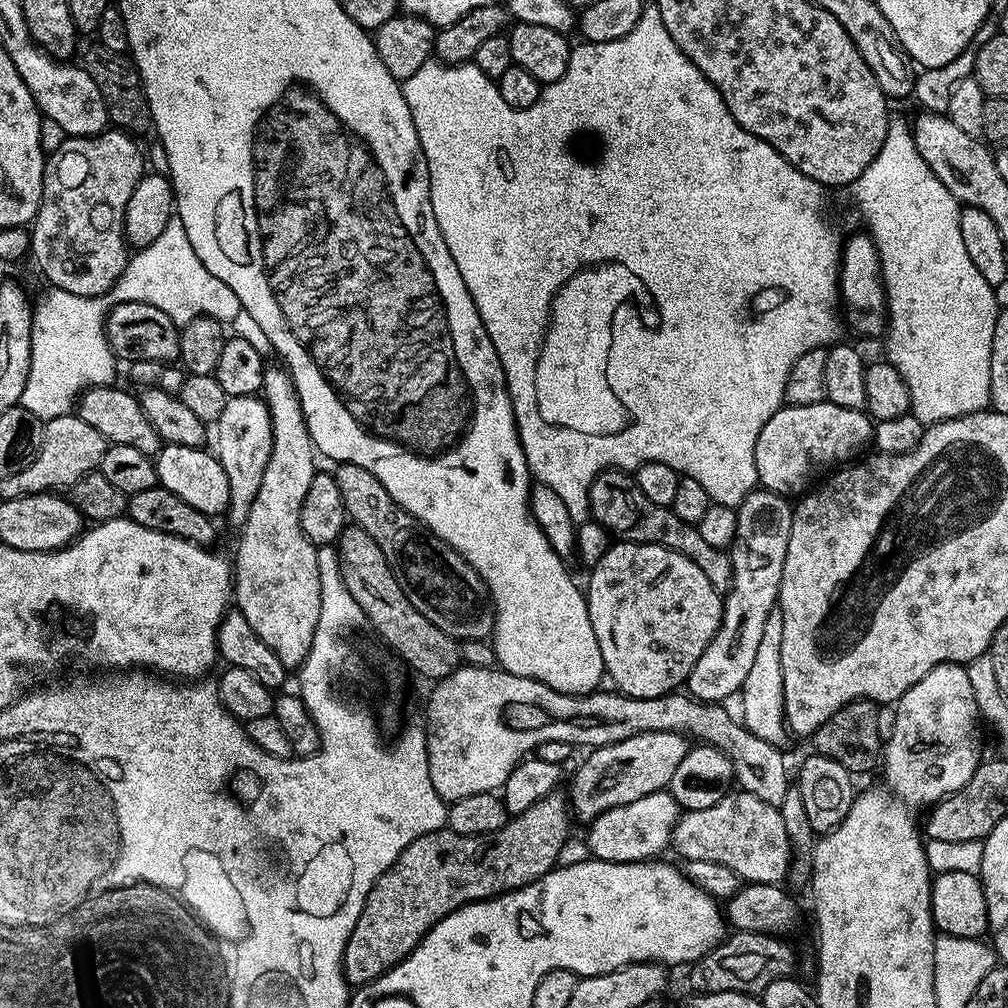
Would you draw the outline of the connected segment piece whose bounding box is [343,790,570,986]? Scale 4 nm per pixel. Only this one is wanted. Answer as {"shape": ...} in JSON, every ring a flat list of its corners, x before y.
{"shape":[[554,790,549,796,534,802,534,806,525,812,513,815,504,827,486,836,459,836,457,832,441,830,410,842,410,846,402,850,391,868,386,869,374,882,362,914,349,935,343,956,347,983,352,986,371,984,383,972,389,972,395,964,402,963,419,946,421,938,455,908,473,904,476,900,490,900,494,896,501,896,503,892,512,892,552,871,557,867,558,850,562,850,562,846,570,839,568,818,570,820,569,801]]}

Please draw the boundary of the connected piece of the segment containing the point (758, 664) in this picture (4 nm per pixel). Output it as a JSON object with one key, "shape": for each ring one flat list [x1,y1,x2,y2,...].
{"shape":[[773,610,766,618,766,626,762,629,762,642,758,646,758,655,754,657,754,666,750,666,750,674,746,674,746,682,742,689,744,696,744,716,742,723,758,738,780,746,790,736,784,716,784,683,782,682,782,614]]}

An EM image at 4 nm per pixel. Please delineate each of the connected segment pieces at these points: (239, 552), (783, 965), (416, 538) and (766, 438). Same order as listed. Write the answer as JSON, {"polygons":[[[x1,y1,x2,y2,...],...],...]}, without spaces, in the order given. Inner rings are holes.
{"polygons":[[[265,367,262,399,268,407,272,423,272,453,270,462,266,462,266,474,262,474,262,486,258,486,258,494,250,506,246,522,239,529,240,545,236,548,236,560,234,556,234,604,246,618,246,622,254,626,254,634,258,634,258,638,262,638,262,642,266,642,266,646,270,646,270,650,278,654,278,662,282,662,284,669,292,670,307,661,320,617,317,545,308,541,306,534,302,534,300,521,306,490,310,490,310,482,318,471,318,456,312,447,308,423,302,414,298,390,287,368]],[[733,931,725,935,717,948,697,960,687,969,688,984,696,994,706,992,747,992,762,994,775,979,791,977,796,964,796,952,787,939,768,936,765,932]],[[340,462,335,465,334,475,338,482,338,490,342,490,342,502,347,519,355,527,366,530,366,534,370,534,370,538,374,538,374,542,382,546,388,561,402,577,406,598,410,598,414,610,426,614,426,618,430,618,430,622,434,622,438,630,442,630,457,642,487,641,494,631,496,614,492,606,492,597,489,596,482,577,449,544,439,540,408,511,396,505,390,498,386,486,382,486,382,482,378,482,378,478,370,474,370,470,362,470,362,466]],[[827,402,814,406,781,406,772,415,770,422,762,426,762,434,758,434,758,442,754,446,759,487,769,492,777,492,785,498,796,498,807,493,825,474,831,473,837,466,855,461,865,451,863,448,872,444,873,427,867,411,858,408,834,406]]]}

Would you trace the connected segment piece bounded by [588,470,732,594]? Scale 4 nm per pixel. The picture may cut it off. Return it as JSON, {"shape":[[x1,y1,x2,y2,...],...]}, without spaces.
{"shape":[[609,470,601,472,600,477,590,486,588,510,591,519,597,520,613,537,634,544,660,544,672,548,678,554,690,558,694,566,702,566,702,574,721,594,727,593,732,584,732,557,723,548,710,546,702,538,699,527,682,522,671,508,659,508,642,490,638,490,635,479,627,471]]}

